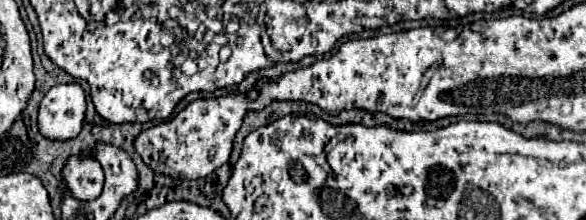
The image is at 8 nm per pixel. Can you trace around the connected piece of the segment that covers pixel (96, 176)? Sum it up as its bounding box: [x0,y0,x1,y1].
[63,156,103,200]

